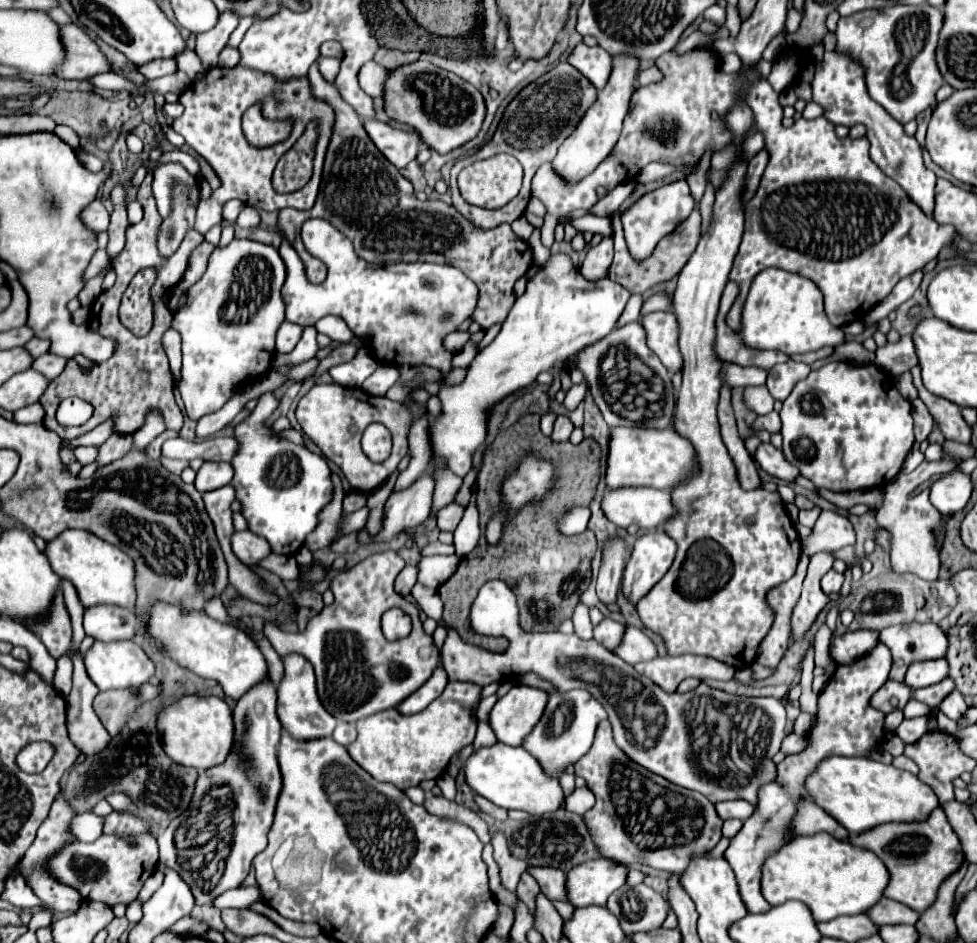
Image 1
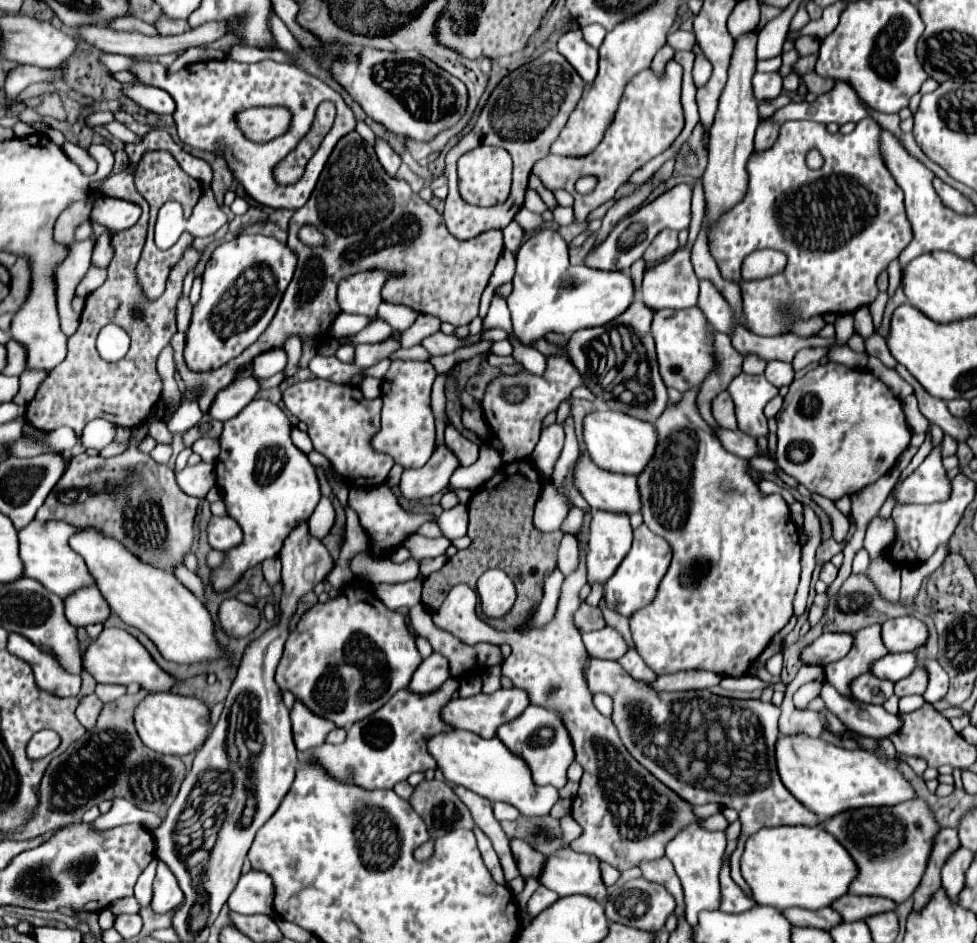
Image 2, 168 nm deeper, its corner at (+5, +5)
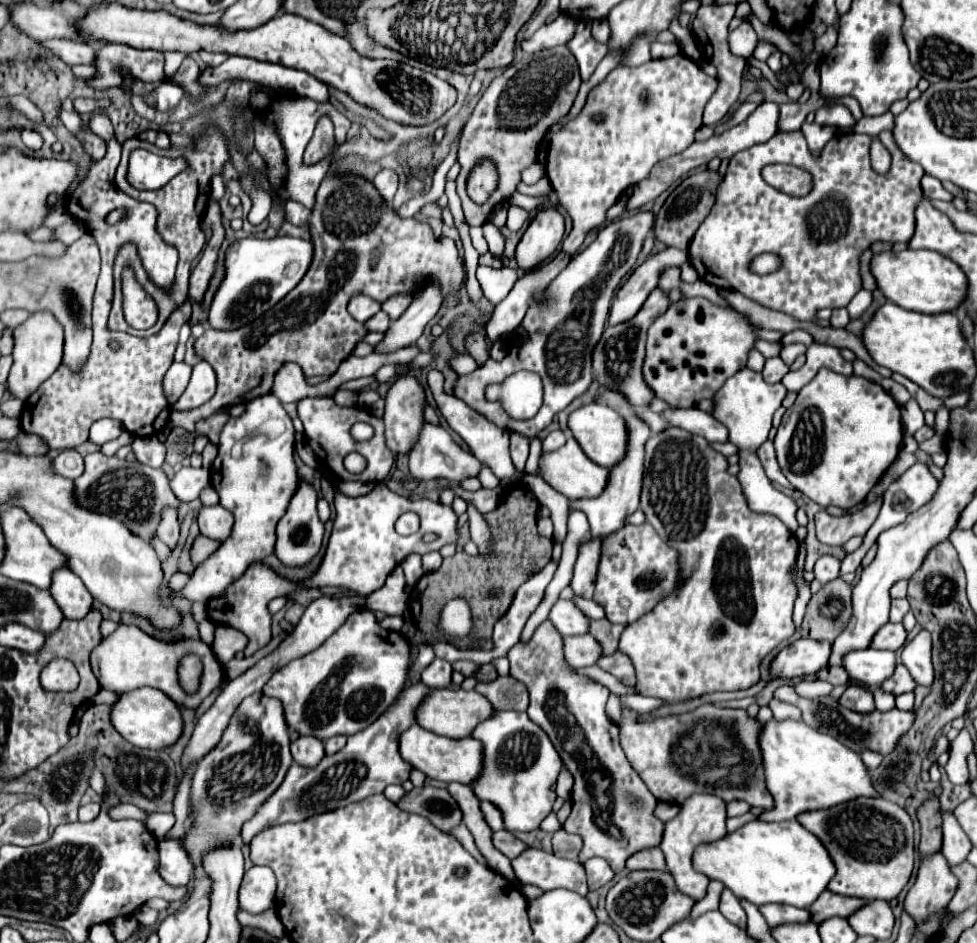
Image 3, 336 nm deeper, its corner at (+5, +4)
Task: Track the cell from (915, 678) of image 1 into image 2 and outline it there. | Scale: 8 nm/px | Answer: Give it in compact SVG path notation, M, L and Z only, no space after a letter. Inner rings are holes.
M889 653L873 665L871 673L895 683L903 677L909 677L917 665L919 665L919 661L917 661L915 653Z

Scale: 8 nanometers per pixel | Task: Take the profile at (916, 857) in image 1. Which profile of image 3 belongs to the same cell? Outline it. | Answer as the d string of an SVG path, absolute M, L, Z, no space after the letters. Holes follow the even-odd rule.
M881 796L855 798L827 810L799 814L797 822L801 822L803 828L823 842L831 860L835 862L837 872L827 884L827 890L841 896L867 900L893 900L909 882L915 860L913 822L901 806Z

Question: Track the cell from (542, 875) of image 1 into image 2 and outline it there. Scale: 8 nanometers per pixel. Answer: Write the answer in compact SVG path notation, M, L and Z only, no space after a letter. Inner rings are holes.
M521 839L511 841L511 851L513 851L513 857L517 861L521 875L539 879L539 873L543 871L543 861L547 861L547 857L543 857L543 853L539 853L539 851L531 849L531 845L527 845Z

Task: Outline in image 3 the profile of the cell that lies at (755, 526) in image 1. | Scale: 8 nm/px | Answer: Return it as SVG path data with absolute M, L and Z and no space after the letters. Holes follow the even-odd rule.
M667 428L665 432L651 436L647 440L647 450L645 450L645 476L643 476L643 492L641 492L641 510L647 516L647 522L657 530L657 534L675 550L679 550L681 582L675 588L671 596L667 596L663 602L659 602L651 614L645 614L641 620L633 622L631 626L625 626L621 640L619 640L619 652L627 654L635 666L637 674L637 684L635 690L641 696L653 696L661 698L665 704L677 704L685 702L691 698L699 698L703 694L719 692L719 690L741 690L741 688L751 688L753 684L759 682L759 662L783 640L791 638L795 632L793 624L793 602L795 602L795 584L791 580L791 568L797 560L799 552L799 542L793 532L787 530L787 526L779 520L773 518L771 514L757 514L747 508L747 502L741 492L741 484L735 476L727 474L727 460L723 454L715 452L705 438L689 434L681 428Z

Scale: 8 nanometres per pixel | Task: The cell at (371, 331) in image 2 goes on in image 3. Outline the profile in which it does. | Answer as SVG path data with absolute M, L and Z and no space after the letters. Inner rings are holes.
M397 294L397 296L391 296L385 304L383 304L383 310L391 316L391 320L397 320L405 310L407 306L411 304L411 298L409 294Z

